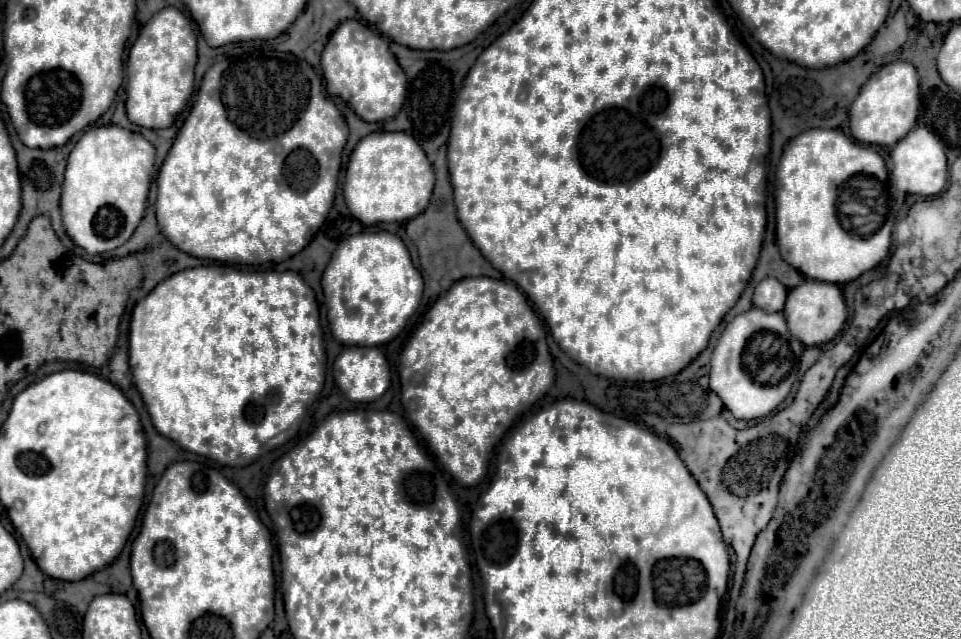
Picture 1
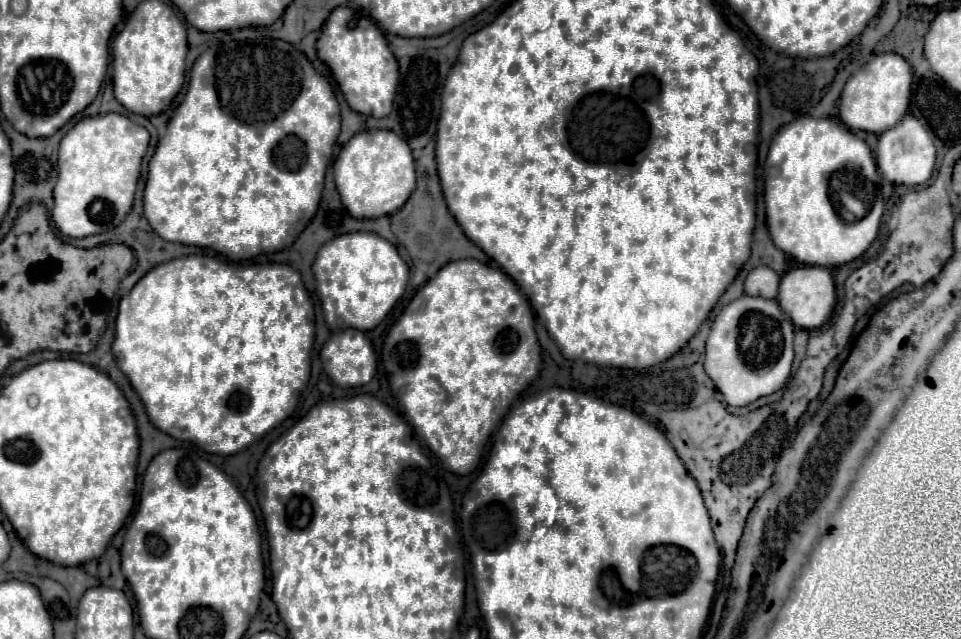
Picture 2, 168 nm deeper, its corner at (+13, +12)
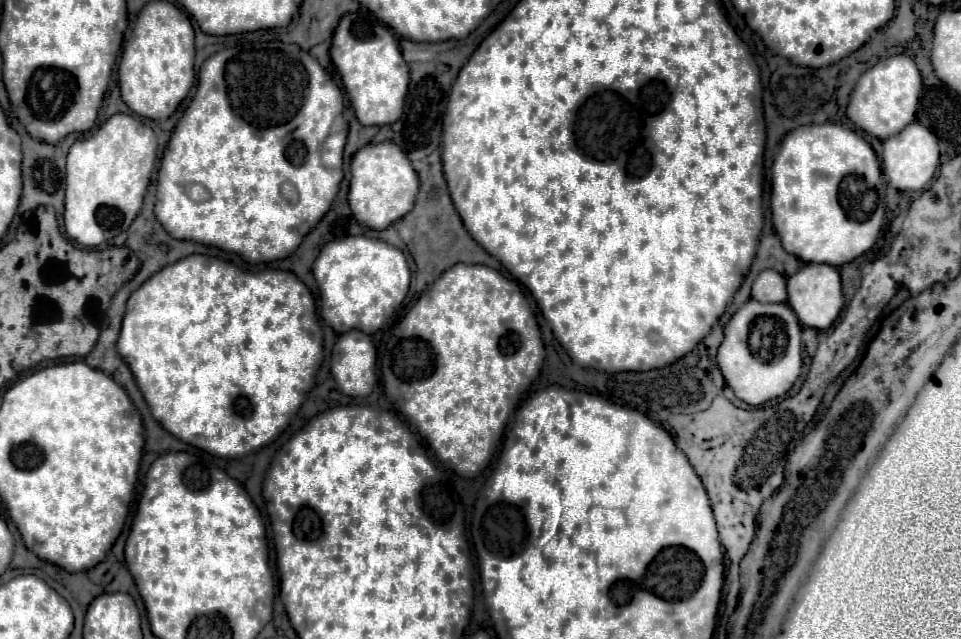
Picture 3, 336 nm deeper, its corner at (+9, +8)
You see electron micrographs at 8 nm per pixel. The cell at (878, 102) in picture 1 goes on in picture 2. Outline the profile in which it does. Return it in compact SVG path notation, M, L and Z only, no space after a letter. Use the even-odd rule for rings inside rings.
M894 52L878 54L868 64L864 64L858 72L848 78L844 92L840 96L840 118L852 130L864 130L882 134L892 128L908 110L910 102L910 86L912 86L912 70L910 64Z

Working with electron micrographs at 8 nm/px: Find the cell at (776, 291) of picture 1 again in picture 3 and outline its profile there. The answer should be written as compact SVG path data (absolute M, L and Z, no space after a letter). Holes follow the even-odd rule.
M776 270L760 272L752 286L752 298L760 302L786 302L786 278Z

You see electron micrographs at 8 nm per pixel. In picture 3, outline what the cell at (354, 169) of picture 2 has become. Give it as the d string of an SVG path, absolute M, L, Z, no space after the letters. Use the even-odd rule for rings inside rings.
M394 142L368 144L360 148L350 164L352 180L348 192L348 204L352 208L354 218L372 230L384 230L404 214L408 214L414 206L414 198L418 194L418 174L414 172L406 154Z

